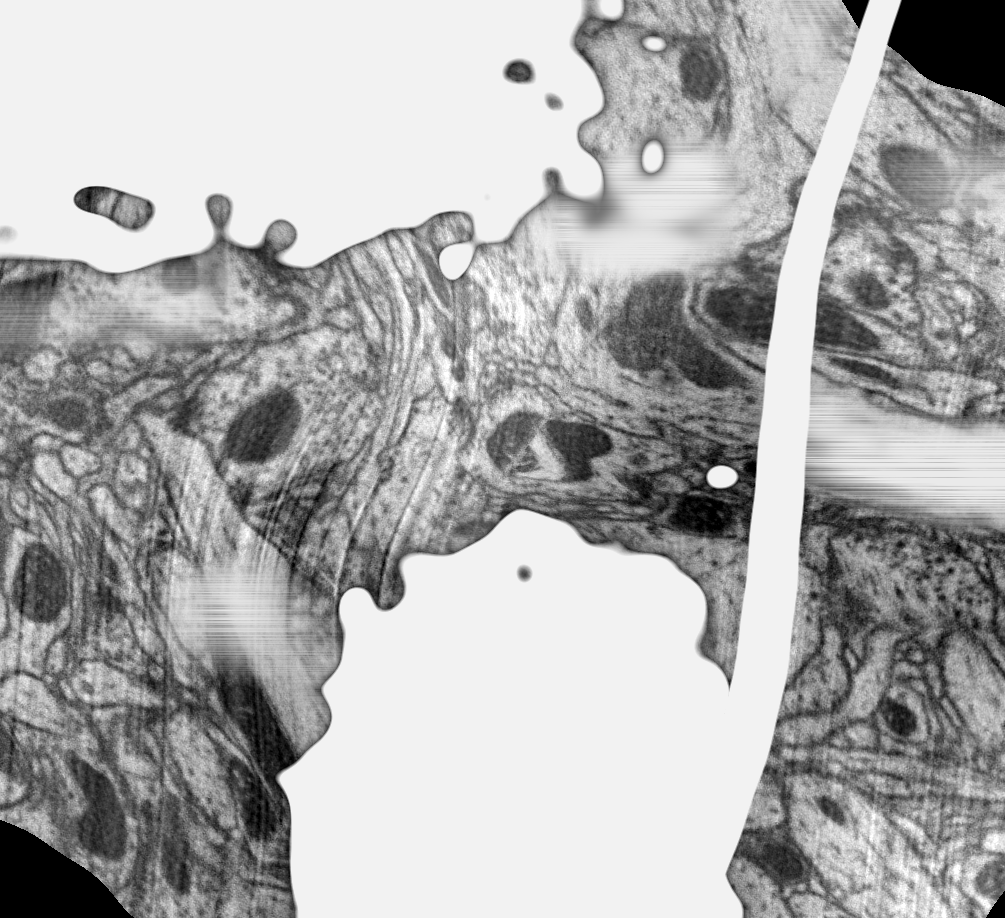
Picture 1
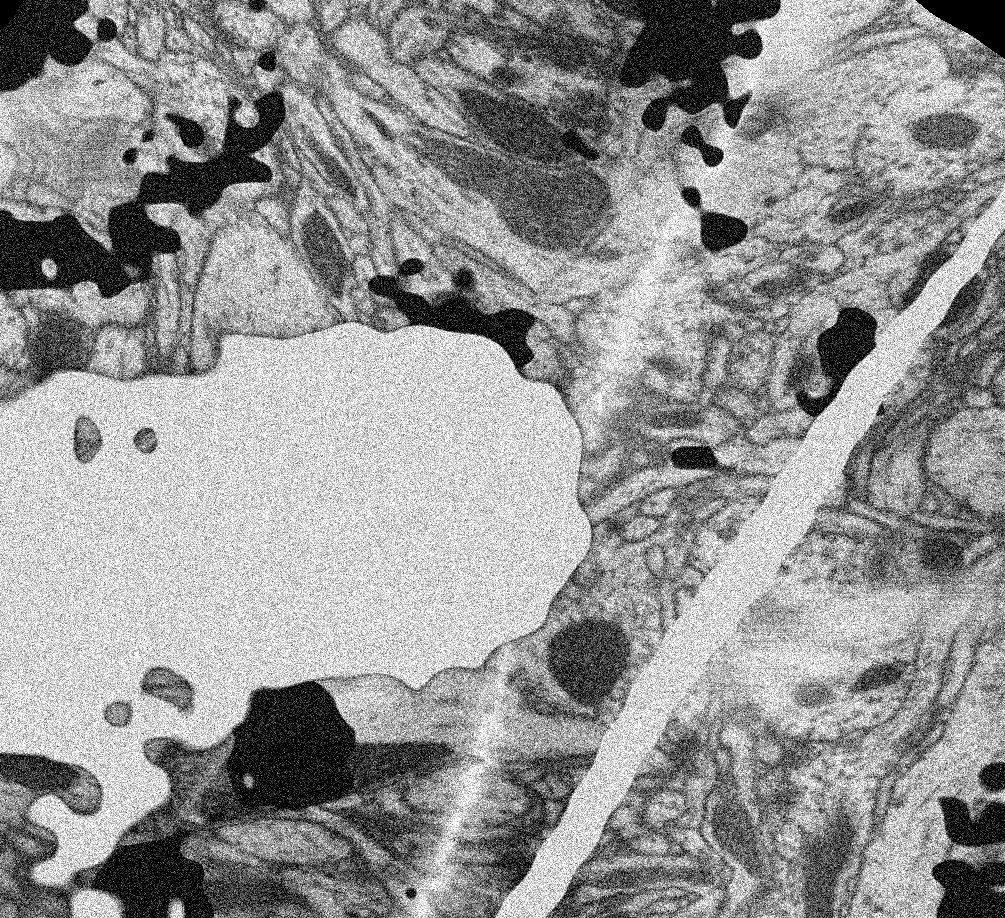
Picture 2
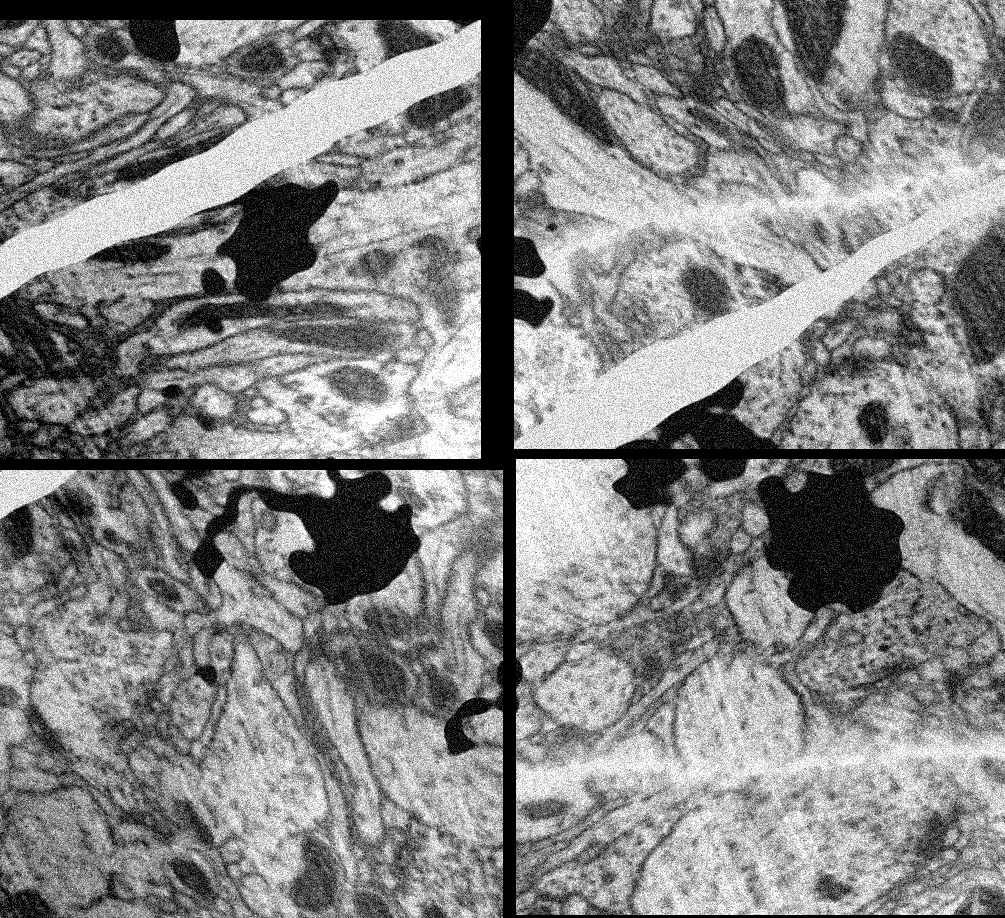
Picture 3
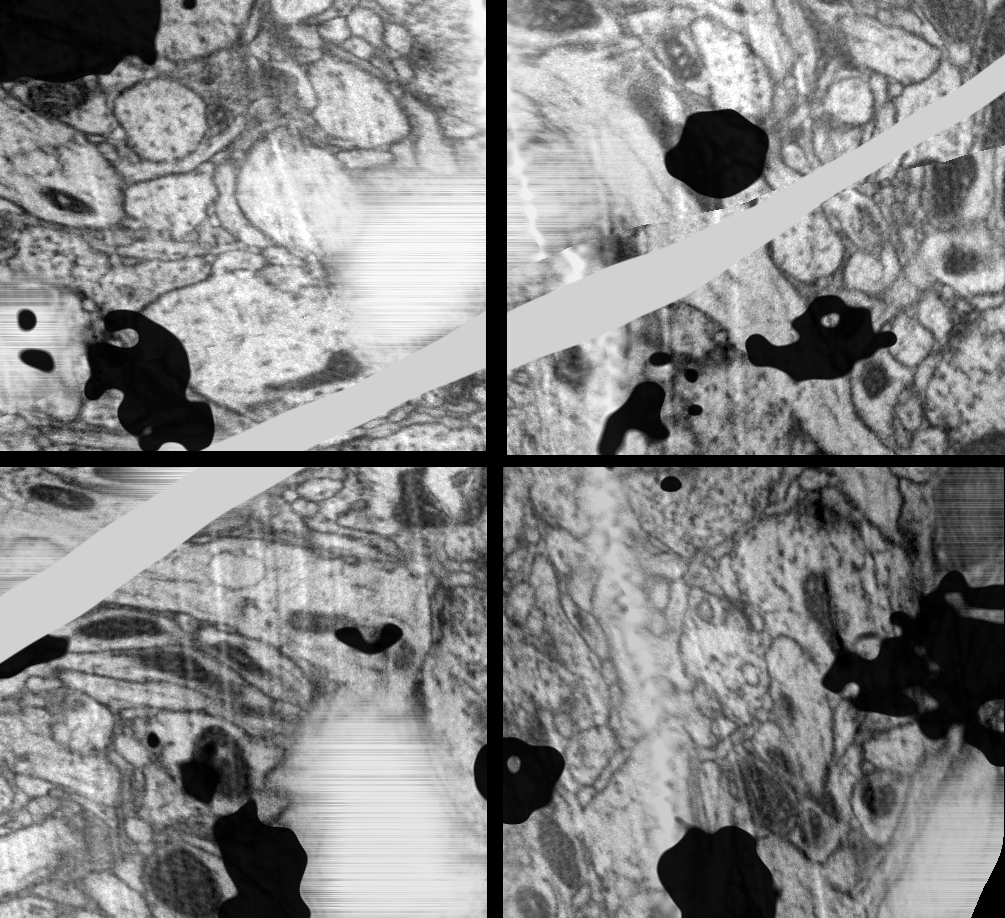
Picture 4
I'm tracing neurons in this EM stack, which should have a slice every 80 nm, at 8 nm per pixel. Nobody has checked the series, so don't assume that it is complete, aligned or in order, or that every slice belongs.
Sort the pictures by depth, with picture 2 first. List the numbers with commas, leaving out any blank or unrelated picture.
2, 1, 3, 4

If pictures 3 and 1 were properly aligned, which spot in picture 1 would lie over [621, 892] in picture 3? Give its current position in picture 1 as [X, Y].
[822, 672]

